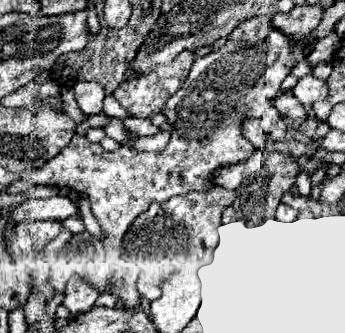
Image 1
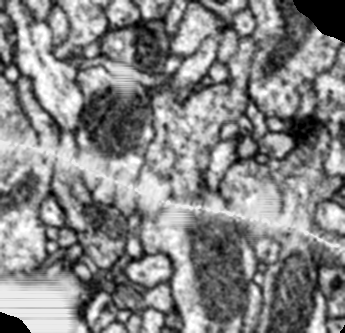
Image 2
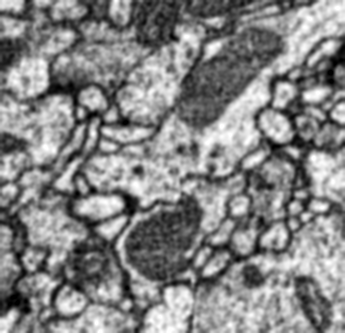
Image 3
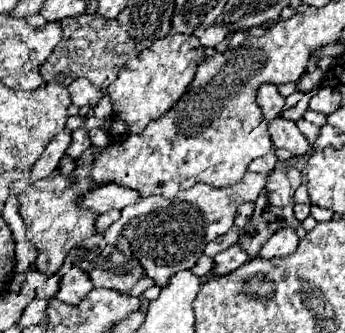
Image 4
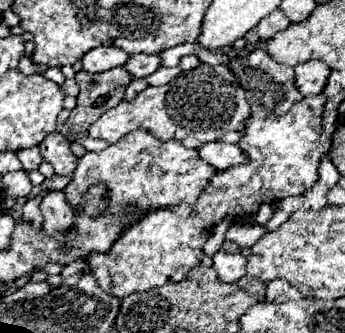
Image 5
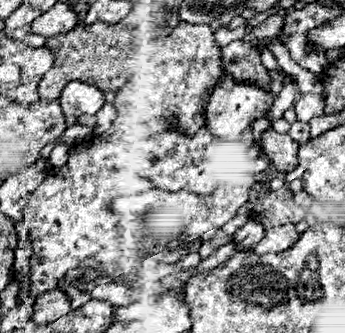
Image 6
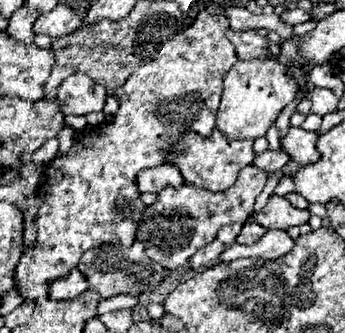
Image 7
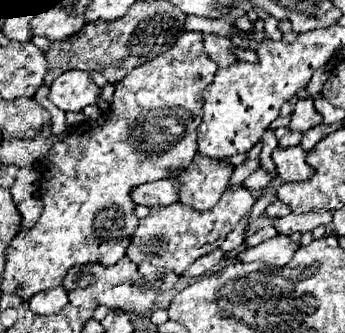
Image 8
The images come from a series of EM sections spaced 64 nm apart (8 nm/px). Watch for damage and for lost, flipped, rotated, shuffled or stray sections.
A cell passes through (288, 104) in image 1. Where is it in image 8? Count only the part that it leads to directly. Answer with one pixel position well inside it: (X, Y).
(221, 50)

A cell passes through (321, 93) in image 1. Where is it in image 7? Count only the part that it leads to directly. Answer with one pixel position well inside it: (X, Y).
(323, 100)

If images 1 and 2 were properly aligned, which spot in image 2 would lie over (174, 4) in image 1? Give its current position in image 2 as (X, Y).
(316, 271)

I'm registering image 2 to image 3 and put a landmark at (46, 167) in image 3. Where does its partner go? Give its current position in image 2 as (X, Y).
(246, 65)

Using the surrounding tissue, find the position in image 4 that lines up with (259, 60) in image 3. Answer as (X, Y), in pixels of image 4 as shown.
(251, 75)

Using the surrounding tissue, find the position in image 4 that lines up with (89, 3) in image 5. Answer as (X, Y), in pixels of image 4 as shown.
(306, 296)

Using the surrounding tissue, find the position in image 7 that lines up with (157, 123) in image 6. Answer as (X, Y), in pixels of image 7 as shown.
(174, 115)

